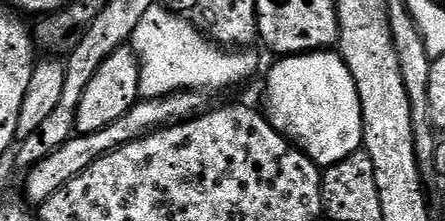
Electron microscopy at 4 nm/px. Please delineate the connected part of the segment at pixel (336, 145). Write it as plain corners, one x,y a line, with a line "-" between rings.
337,50
307,51
304,55
287,55
266,75
266,107
264,114
281,135
289,136
307,157
319,168
325,169
344,161
344,157
362,147
362,114
360,97
356,93
356,81
348,73
342,56

